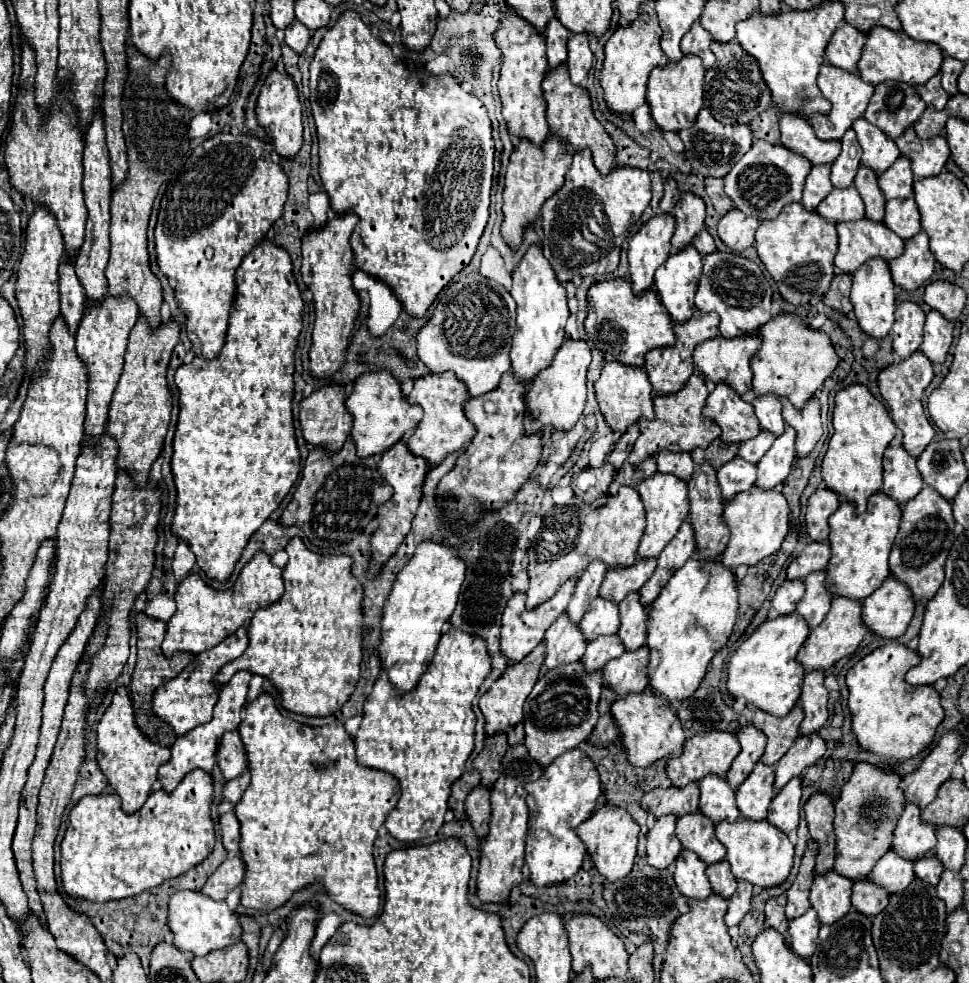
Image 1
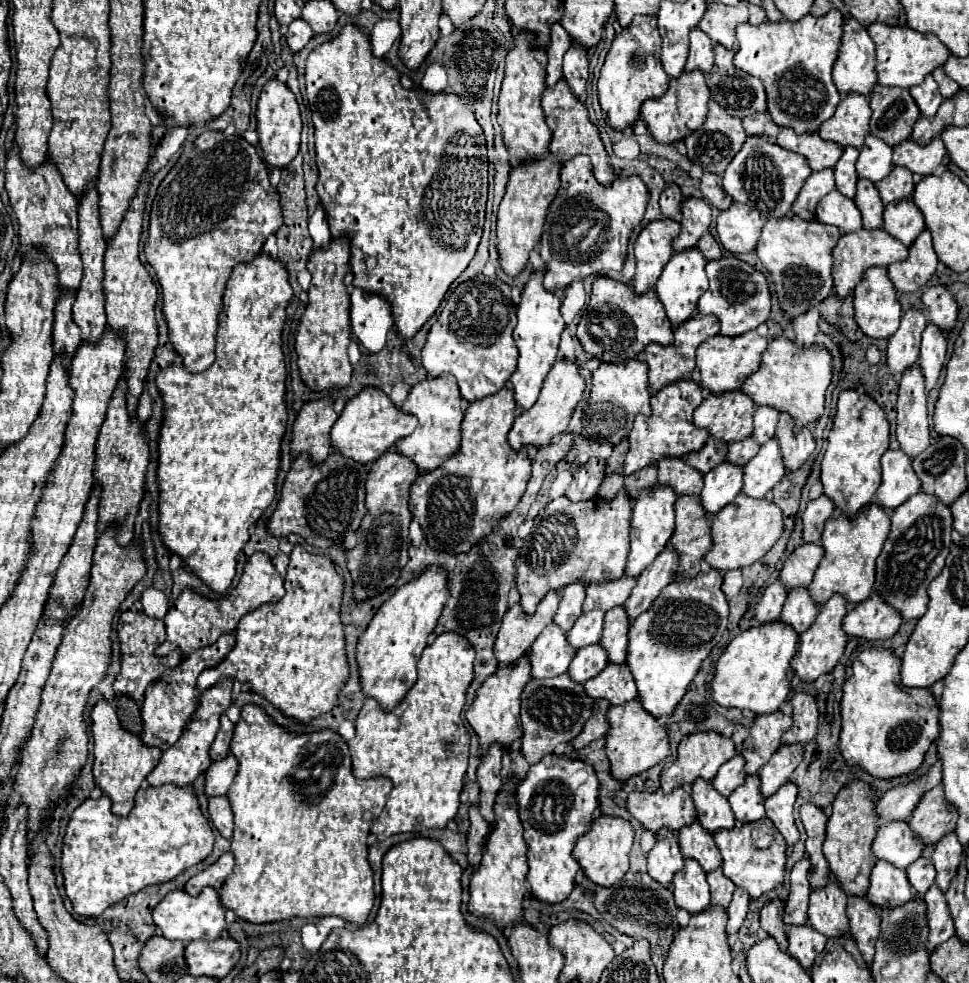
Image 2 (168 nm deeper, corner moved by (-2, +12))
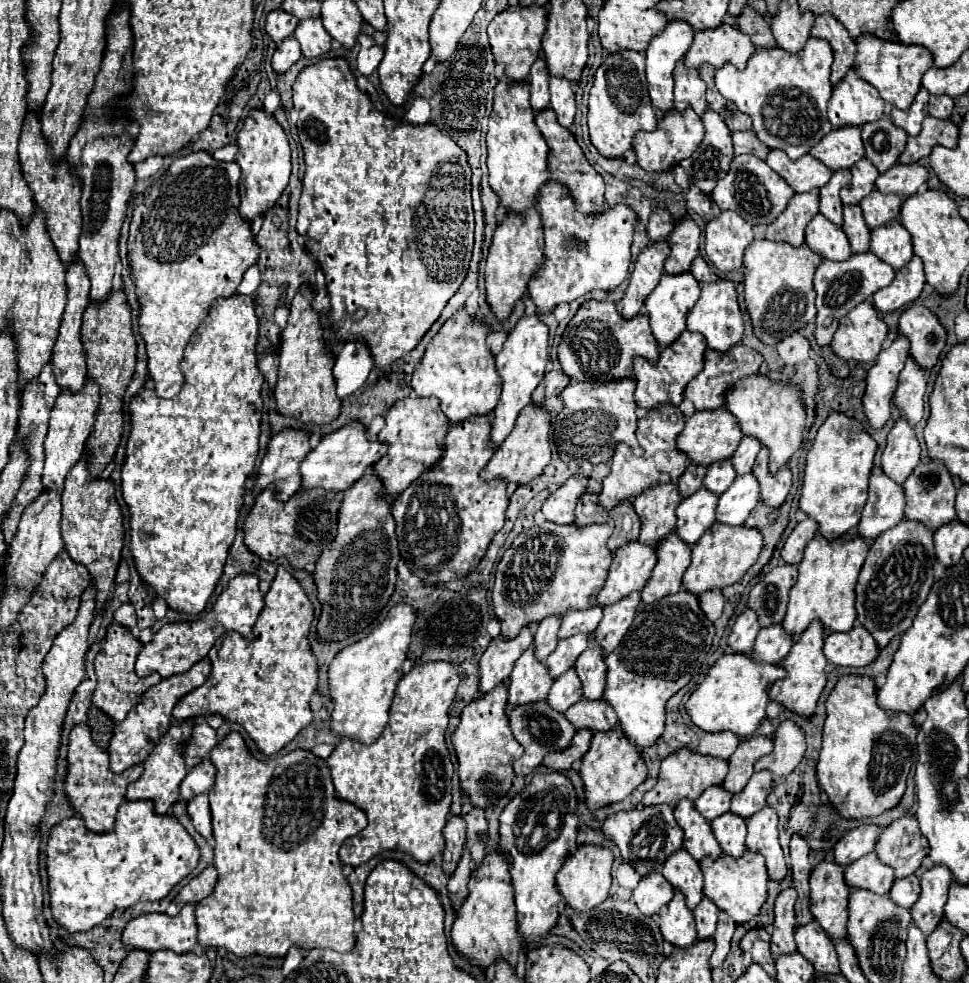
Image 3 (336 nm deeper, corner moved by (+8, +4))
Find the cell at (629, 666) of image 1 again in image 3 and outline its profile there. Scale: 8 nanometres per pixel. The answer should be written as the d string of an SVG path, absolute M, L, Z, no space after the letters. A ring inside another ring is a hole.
M604 698L600 700L580 700L572 708L568 708L566 718L580 730L588 728L592 732L598 730L612 730L616 720L616 710L610 704L604 704Z

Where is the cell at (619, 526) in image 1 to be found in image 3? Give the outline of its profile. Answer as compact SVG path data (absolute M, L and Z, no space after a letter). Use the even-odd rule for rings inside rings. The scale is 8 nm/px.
M542 522L532 536L524 540L514 540L512 546L504 552L498 568L496 568L496 584L492 590L492 608L494 614L502 622L502 634L506 638L514 638L522 626L540 622L552 614L564 614L566 610L584 610L596 604L596 596L604 586L608 576L608 568L612 564L612 552L608 550L606 542L612 534L612 524L590 524L590 526L576 526L574 522L568 526L558 526L552 522Z

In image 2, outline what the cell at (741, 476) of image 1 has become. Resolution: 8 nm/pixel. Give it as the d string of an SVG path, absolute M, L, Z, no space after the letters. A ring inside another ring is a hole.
M720 464L712 468L704 476L704 488L700 492L700 504L706 516L718 514L724 506L728 506L742 490L742 468L734 468L732 464Z

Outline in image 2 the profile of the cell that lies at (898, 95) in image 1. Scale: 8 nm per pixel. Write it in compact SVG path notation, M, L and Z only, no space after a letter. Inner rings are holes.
M878 86L870 96L870 134L884 140L888 146L898 146L910 138L918 116L918 106L908 90Z

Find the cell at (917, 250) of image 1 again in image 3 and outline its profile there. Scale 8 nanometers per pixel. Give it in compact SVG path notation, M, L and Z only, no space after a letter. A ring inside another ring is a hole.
M912 256L912 260L896 272L896 278L888 288L882 288L872 296L872 304L880 312L892 312L902 308L904 304L916 300L924 288L924 270L922 260L918 256Z

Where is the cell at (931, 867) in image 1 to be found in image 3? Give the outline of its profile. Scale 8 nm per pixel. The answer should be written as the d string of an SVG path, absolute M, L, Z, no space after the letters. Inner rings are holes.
M914 874L906 876L904 880L896 880L894 886L890 888L890 898L902 908L912 908L918 896L920 896L920 880Z

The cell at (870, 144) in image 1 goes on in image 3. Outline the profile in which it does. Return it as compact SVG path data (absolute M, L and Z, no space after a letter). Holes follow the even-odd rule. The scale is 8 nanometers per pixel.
M868 158L858 160L850 168L850 172L852 172L852 182L850 186L842 188L840 198L844 204L858 204L864 196L868 196L874 190L874 182L880 172L876 172L876 166Z

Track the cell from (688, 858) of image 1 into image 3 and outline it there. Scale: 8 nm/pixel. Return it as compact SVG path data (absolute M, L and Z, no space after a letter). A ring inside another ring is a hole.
M674 892L674 898L660 910L660 932L668 942L680 948L696 942L696 924L684 894Z

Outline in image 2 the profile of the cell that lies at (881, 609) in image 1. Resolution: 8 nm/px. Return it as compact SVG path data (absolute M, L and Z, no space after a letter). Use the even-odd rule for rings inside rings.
M872 594L866 604L856 604L842 620L842 630L850 638L888 640L902 624L902 618L880 596Z

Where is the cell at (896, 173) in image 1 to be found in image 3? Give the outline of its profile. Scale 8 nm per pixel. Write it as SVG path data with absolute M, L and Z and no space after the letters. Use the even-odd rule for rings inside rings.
M870 192L870 196L866 196L862 202L862 212L864 212L864 220L870 228L882 226L890 220L896 220L900 214L900 206L902 200L898 196L888 196L884 192Z

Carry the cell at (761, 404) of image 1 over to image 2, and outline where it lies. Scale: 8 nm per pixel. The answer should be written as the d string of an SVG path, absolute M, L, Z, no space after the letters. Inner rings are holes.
M758 408L754 414L754 440L762 446L774 436L774 428L778 424L780 414L774 412L774 408Z

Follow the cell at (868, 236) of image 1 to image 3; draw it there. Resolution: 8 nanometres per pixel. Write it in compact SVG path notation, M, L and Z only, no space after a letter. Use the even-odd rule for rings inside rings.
M862 252L862 254L852 254L848 260L834 262L834 260L824 260L814 276L814 290L816 290L816 340L820 346L830 344L832 336L838 328L838 322L860 302L870 298L876 290L888 286L894 280L894 268L888 268L878 256L872 256L872 252ZM826 320L830 324L826 326Z

